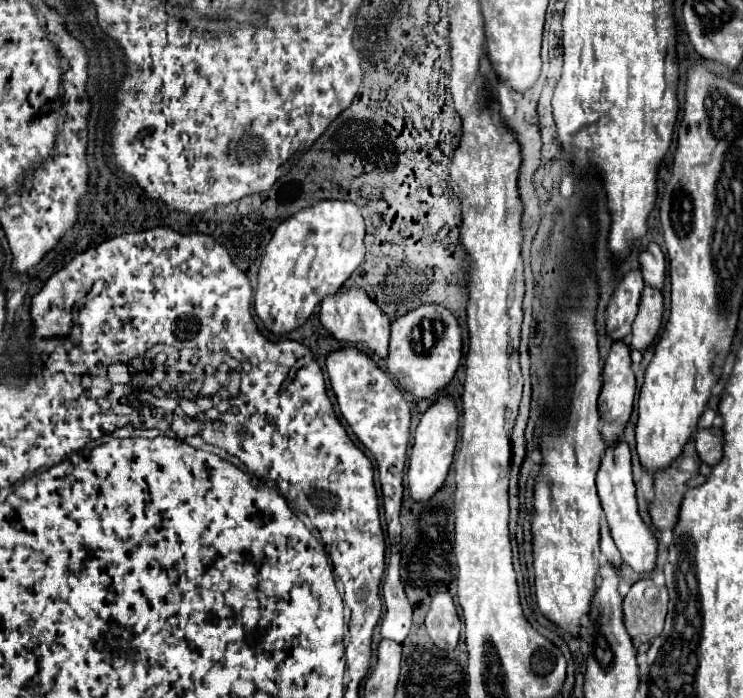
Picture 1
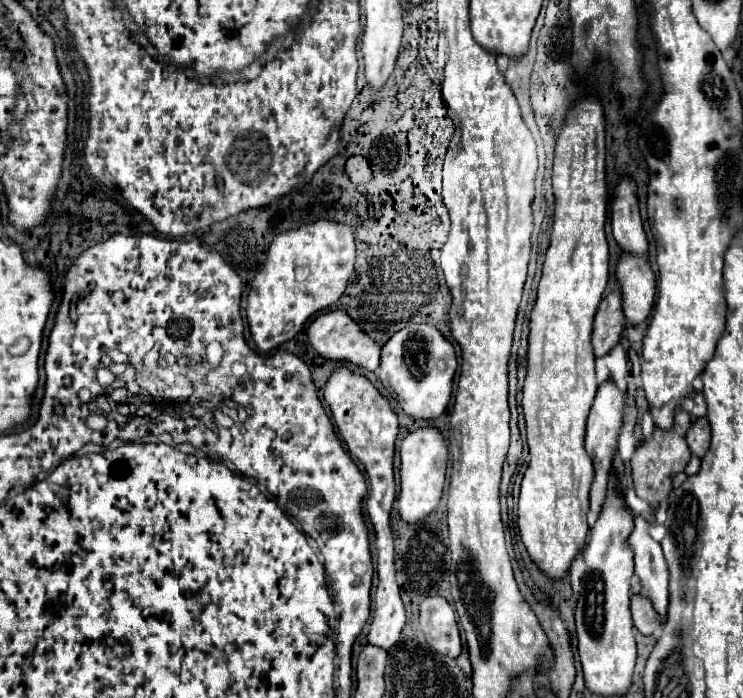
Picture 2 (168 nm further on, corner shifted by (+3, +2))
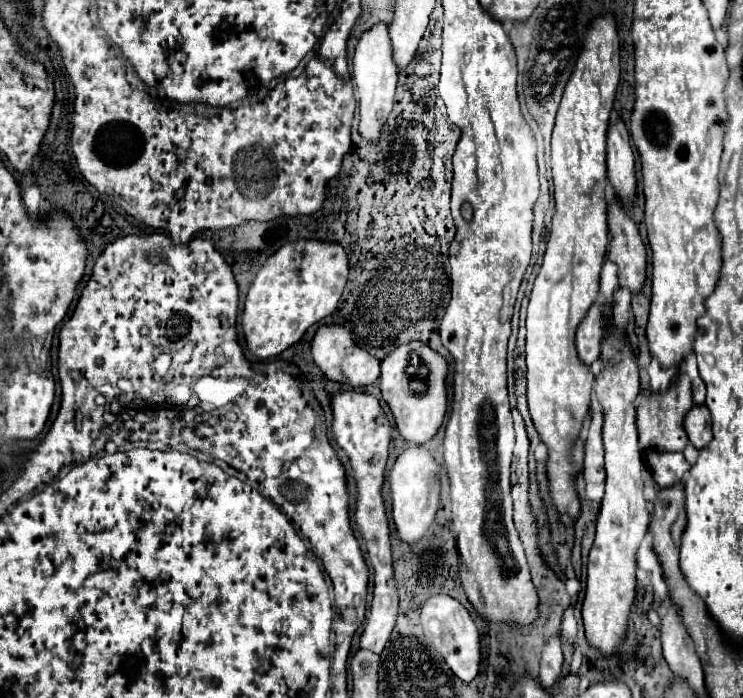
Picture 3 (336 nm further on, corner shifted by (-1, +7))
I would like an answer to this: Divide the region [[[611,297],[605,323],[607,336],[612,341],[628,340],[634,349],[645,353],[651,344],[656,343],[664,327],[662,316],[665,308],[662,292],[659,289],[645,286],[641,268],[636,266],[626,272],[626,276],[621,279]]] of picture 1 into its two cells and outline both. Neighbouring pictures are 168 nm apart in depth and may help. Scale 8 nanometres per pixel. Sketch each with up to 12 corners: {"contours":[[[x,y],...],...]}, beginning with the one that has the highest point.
{"contours":[[[626,272],[607,307],[607,336],[628,340],[645,281]],[[644,286],[628,338],[645,353],[664,327],[662,292]]]}

